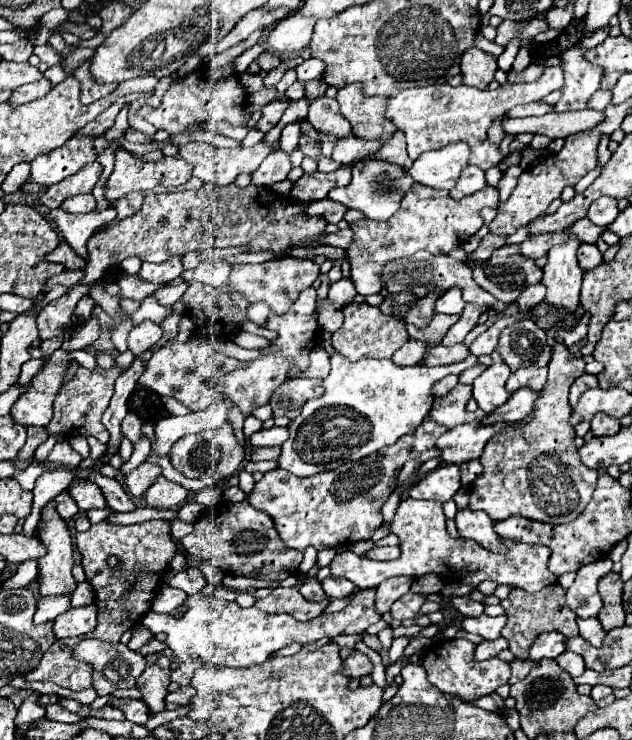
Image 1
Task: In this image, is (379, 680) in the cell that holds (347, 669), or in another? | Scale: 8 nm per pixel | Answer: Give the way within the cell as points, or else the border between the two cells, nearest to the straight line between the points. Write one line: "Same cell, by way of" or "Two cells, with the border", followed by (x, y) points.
Two cells, with the border (354, 649), (358, 650), (359, 652), (362, 652), (363, 654), (366, 654), (369, 657), (369, 660), (372, 662), (374, 668), (371, 676)

